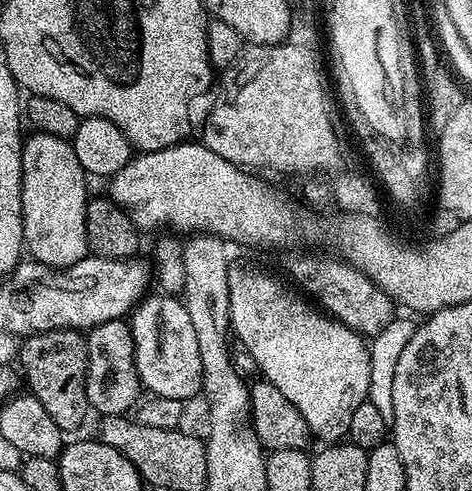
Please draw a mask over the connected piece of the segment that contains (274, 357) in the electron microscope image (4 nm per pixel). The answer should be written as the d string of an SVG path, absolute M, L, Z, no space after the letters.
M230 265L227 288L229 325L255 356L260 377L275 384L299 408L314 439L322 438L325 444L342 441L351 428L355 408L369 396L371 356L366 339L300 293L292 294L265 270Z

